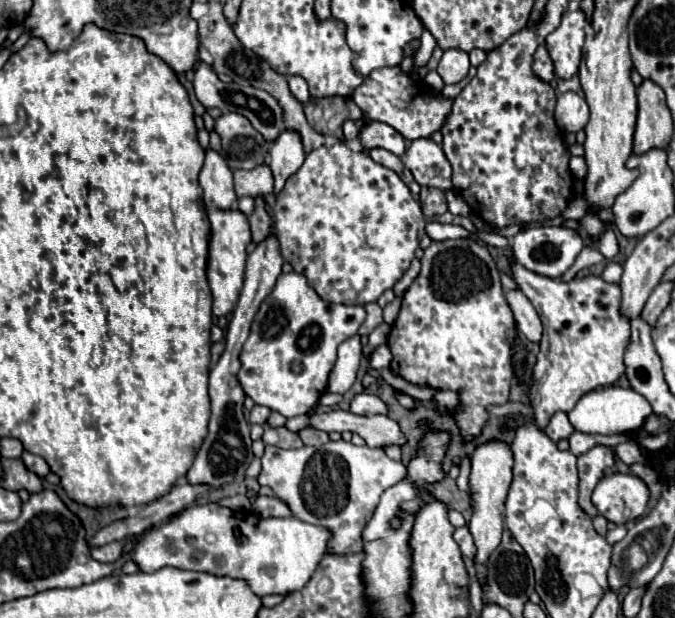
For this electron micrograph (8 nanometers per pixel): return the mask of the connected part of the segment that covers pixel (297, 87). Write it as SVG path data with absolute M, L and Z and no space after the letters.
M291 75L287 81L289 81L289 89L291 89L293 97L295 97L297 101L301 101L303 105L307 105L307 103L311 101L311 95L309 95L307 83L305 83L299 75Z

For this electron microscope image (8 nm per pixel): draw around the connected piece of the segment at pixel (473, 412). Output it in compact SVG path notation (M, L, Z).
M445 239L431 241L421 259L421 273L403 295L399 317L389 335L389 349L393 353L391 371L415 385L427 385L433 389L455 391L459 395L459 411L455 411L455 423L465 443L477 439L489 419L489 405L503 405L509 401L509 385L513 379L511 353L515 347L517 325L513 311L505 301L499 269L485 249L475 239Z

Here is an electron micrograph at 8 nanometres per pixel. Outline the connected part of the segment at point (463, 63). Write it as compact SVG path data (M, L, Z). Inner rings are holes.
M447 49L437 65L437 73L441 75L443 83L459 83L469 73L469 55L465 51Z

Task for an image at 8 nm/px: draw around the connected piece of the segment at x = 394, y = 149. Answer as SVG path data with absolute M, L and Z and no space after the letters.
M373 121L373 123L365 125L359 139L363 143L363 149L383 147L395 155L405 153L405 139L401 137L401 133L395 131L393 127L389 127L387 123L381 123L381 121Z

